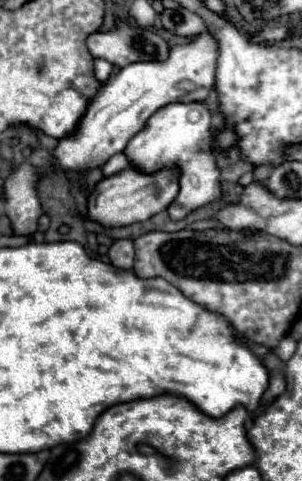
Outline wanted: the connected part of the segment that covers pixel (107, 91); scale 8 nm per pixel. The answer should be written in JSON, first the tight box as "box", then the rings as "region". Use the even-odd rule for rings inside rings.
{"box":[56,33,216,171],"region":[[[200,33],[196,41],[190,41],[186,45],[176,45],[170,49],[170,57],[166,61],[140,61],[140,63],[130,63],[124,67],[118,75],[108,79],[108,85],[104,85],[98,95],[88,103],[88,111],[82,117],[78,129],[60,139],[56,147],[56,161],[58,167],[62,169],[72,169],[72,171],[86,171],[92,167],[102,167],[114,153],[124,151],[126,143],[144,127],[146,119],[158,111],[164,105],[182,101],[206,101],[210,89],[214,87],[214,71],[216,71],[216,41],[208,33]]]}

